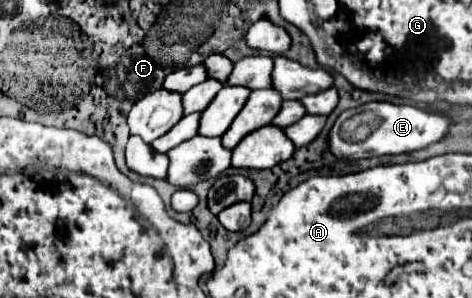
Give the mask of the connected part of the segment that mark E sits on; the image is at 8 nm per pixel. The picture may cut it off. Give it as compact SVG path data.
M375 101L375 103L367 103L363 107L359 107L359 111L371 111L379 117L379 125L377 129L359 143L345 143L339 137L339 127L341 121L335 121L335 125L329 131L329 149L333 151L333 155L337 159L349 159L349 161L357 161L357 159L369 159L369 157L383 157L383 155L399 155L399 153L411 153L417 149L423 149L435 141L439 141L447 129L451 127L449 117L439 115L439 113L425 113L419 107L413 105L393 105L387 101Z

